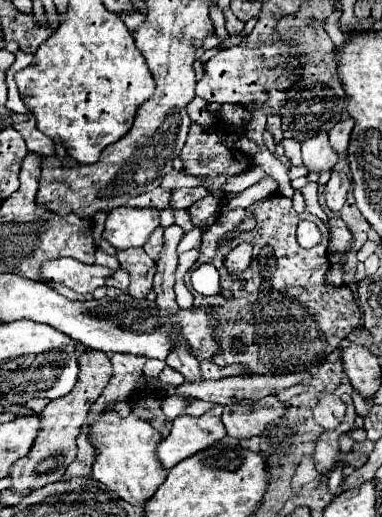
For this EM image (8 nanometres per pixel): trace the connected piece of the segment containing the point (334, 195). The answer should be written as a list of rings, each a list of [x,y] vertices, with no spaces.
[[[332,170],[332,176],[324,188],[324,196],[326,196],[326,204],[330,210],[334,212],[340,212],[342,204],[346,202],[346,194],[348,194],[348,188],[350,188],[350,180],[344,172],[338,172],[338,170]]]

